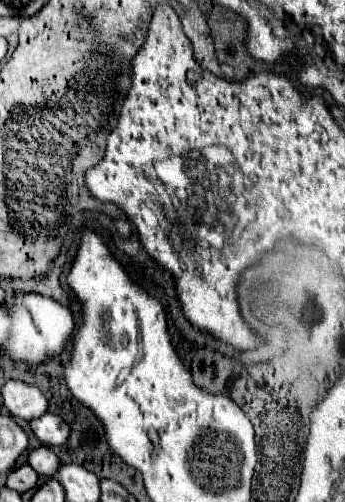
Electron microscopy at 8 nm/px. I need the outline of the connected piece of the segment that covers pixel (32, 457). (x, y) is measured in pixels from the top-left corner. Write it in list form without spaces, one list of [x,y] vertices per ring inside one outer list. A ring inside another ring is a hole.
[[[38,447],[34,451],[30,451],[28,455],[28,463],[40,473],[40,475],[54,475],[58,473],[58,465],[60,465],[60,459],[54,451],[46,449],[46,447]]]

